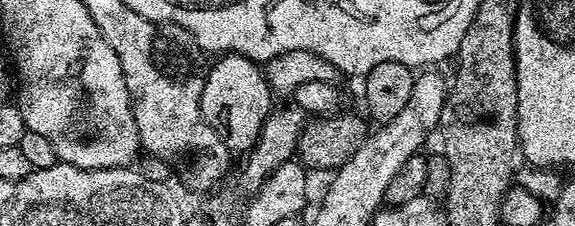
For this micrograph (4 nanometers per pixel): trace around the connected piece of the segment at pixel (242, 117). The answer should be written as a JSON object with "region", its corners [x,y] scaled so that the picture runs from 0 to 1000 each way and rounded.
{"region":[[[391,235],[353,332],[355,385],[348,429],[351,513],[386,619],[398,673],[430,673],[445,642],[461,531],[477,482],[477,407],[466,381],[461,314],[437,257],[421,239]]]}

